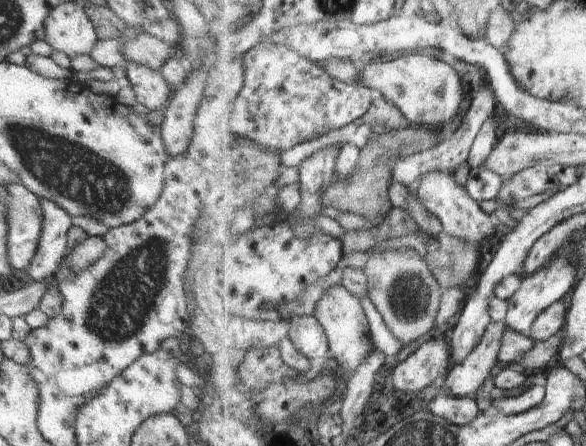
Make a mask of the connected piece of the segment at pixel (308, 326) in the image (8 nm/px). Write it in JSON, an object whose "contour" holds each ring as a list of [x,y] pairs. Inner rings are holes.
{"contour":[[[294,316],[290,338],[296,343],[298,351],[306,357],[328,359],[326,353],[331,351],[330,337],[324,330],[324,325],[315,316]]]}

